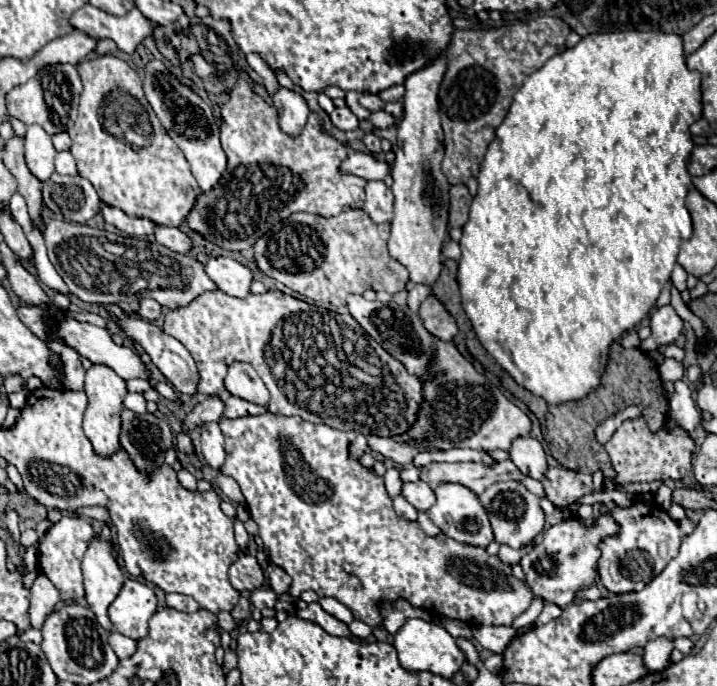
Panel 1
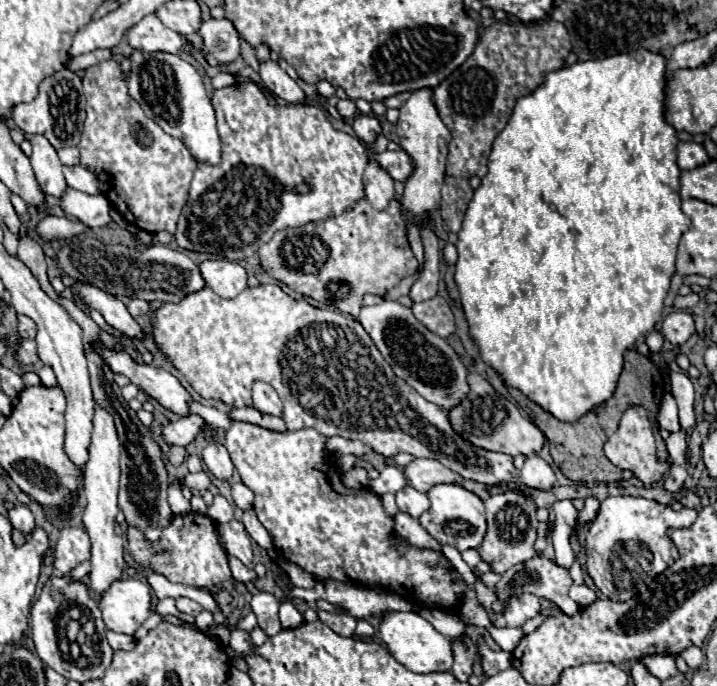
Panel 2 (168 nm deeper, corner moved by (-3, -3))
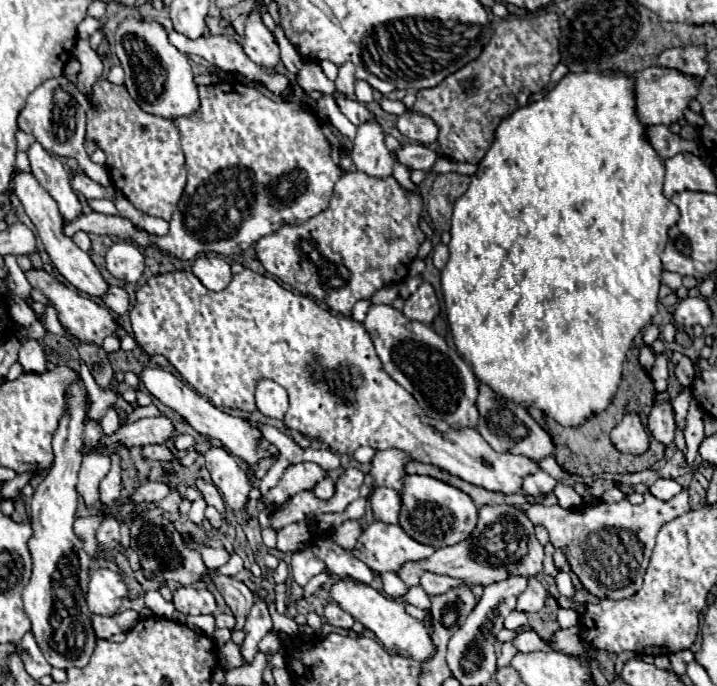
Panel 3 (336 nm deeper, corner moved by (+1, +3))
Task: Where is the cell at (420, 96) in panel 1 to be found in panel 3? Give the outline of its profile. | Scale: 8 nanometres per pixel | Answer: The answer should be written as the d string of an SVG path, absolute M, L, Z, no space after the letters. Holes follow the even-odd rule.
M406 111L404 115L400 115L396 127L404 137L416 139L422 145L430 145L430 143L434 143L438 139L436 123L430 117L418 115L414 111Z

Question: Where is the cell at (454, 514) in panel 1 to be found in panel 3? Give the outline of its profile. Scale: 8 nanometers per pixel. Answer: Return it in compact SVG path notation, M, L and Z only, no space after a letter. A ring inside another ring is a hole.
M404 475L404 487L400 491L400 527L418 543L432 547L456 545L472 533L476 527L478 509L474 501L460 489L450 487L434 477Z

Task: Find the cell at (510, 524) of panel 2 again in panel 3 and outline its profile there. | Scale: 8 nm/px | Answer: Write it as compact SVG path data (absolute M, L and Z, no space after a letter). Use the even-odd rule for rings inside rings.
M484 505L478 511L478 525L468 539L452 547L436 549L426 559L408 561L396 571L396 575L408 587L420 585L420 575L424 571L456 577L466 581L468 585L490 585L490 583L504 581L510 575L534 577L542 571L542 559L544 559L544 547L538 543L534 535L534 525L528 521L528 517L520 509L510 505L496 505L496 507Z

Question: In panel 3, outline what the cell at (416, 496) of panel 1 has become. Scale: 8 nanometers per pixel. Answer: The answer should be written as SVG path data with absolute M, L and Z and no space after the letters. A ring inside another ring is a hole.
M374 489L370 497L370 509L374 519L382 523L398 523L400 513L400 493L394 489Z

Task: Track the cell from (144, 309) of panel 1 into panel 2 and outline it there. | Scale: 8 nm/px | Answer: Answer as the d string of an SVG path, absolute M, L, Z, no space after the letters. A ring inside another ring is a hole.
M132 299L130 305L128 305L128 311L130 311L132 317L148 315L150 313L150 303L148 301L142 301L142 299Z

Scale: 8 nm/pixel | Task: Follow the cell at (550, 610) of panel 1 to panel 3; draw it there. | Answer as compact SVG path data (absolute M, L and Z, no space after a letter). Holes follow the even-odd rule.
M512 611L506 619L504 619L504 627L506 629L518 629L518 627L522 627L522 625L526 625L528 623L528 619L526 619L526 615L522 613L522 611Z

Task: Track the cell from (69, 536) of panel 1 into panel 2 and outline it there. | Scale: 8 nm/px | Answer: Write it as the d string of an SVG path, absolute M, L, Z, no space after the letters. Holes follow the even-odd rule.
M64 527L58 533L54 551L56 551L56 561L52 575L66 577L74 567L90 559L90 537L80 527Z

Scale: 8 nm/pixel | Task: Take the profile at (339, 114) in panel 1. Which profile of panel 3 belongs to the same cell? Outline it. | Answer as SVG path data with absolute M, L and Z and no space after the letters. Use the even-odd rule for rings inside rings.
M344 63L338 67L338 77L336 77L336 89L338 93L346 97L354 97L354 65Z

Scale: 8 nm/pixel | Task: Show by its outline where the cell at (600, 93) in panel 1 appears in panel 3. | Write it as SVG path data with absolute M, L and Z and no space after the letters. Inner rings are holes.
M568 73L542 101L520 107L504 119L496 131L496 141L472 175L468 191L456 201L452 215L450 259L442 269L442 297L450 333L458 353L472 367L476 379L492 389L496 397L522 407L536 407L564 427L578 427L594 413L604 411L616 395L622 379L622 365L632 339L650 323L658 307L658 287L662 275L660 255L668 239L668 227L680 217L676 205L662 193L664 163L644 137L644 125L636 117L634 85L624 73Z

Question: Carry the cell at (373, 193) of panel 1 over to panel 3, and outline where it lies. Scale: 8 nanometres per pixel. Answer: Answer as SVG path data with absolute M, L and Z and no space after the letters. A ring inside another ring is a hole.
M370 119L358 127L354 147L352 147L352 161L358 171L364 171L372 177L390 177L392 175L394 155L386 149L384 137L386 137L386 133L374 119Z

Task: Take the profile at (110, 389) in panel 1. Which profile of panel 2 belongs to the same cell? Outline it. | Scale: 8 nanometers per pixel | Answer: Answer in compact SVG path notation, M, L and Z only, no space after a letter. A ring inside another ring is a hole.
M96 405L94 411L94 429L92 429L92 443L88 447L90 457L88 463L84 467L84 497L86 497L86 511L84 511L84 527L90 535L92 541L92 571L88 575L90 583L90 591L98 597L102 597L108 587L118 581L122 577L122 571L126 567L124 563L124 539L122 539L122 527L116 523L116 513L118 513L118 503L116 503L116 495L118 495L118 477L120 477L120 465L118 465L118 457L120 457L120 441L116 435L116 427L114 427L114 419L112 415L102 409L100 405Z

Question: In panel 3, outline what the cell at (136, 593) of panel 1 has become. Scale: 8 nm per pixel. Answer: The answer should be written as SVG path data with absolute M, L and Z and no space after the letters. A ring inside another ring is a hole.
M104 567L90 571L88 593L86 593L86 603L90 613L110 617L120 609L124 597L128 597L128 587L118 573Z

